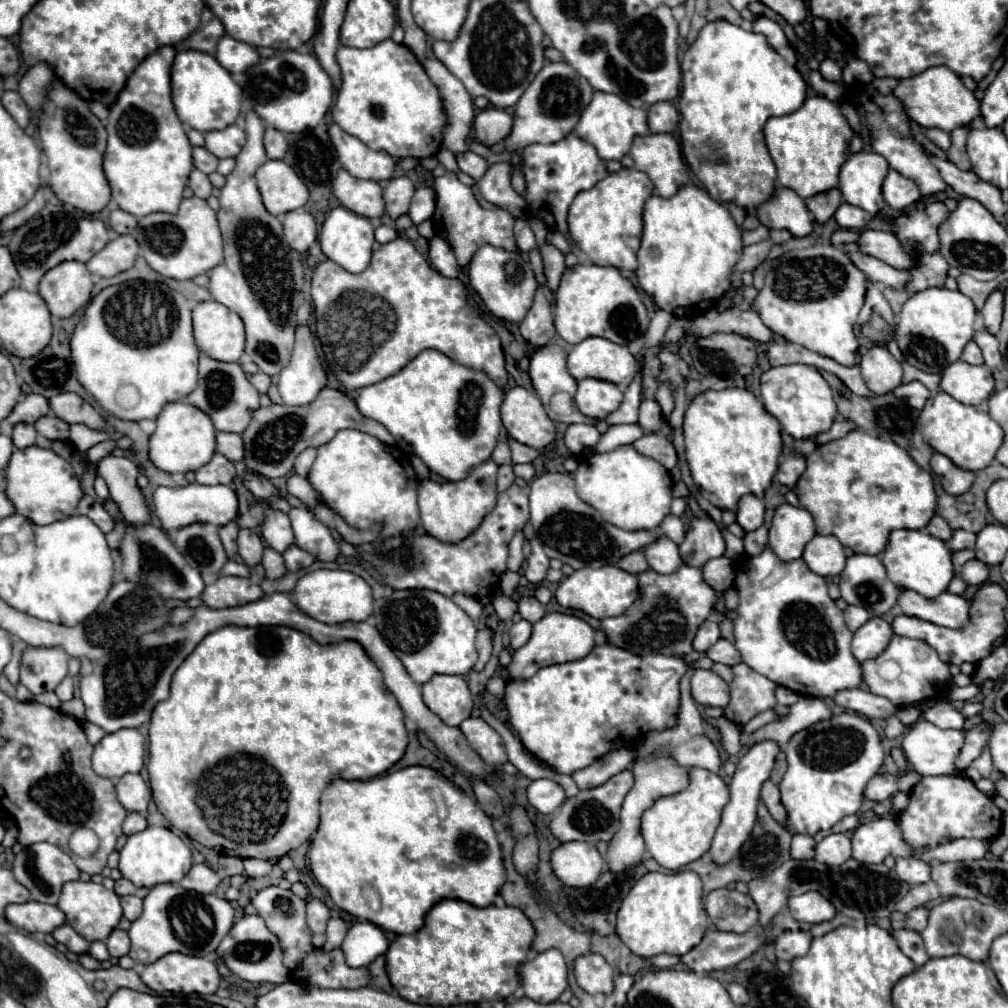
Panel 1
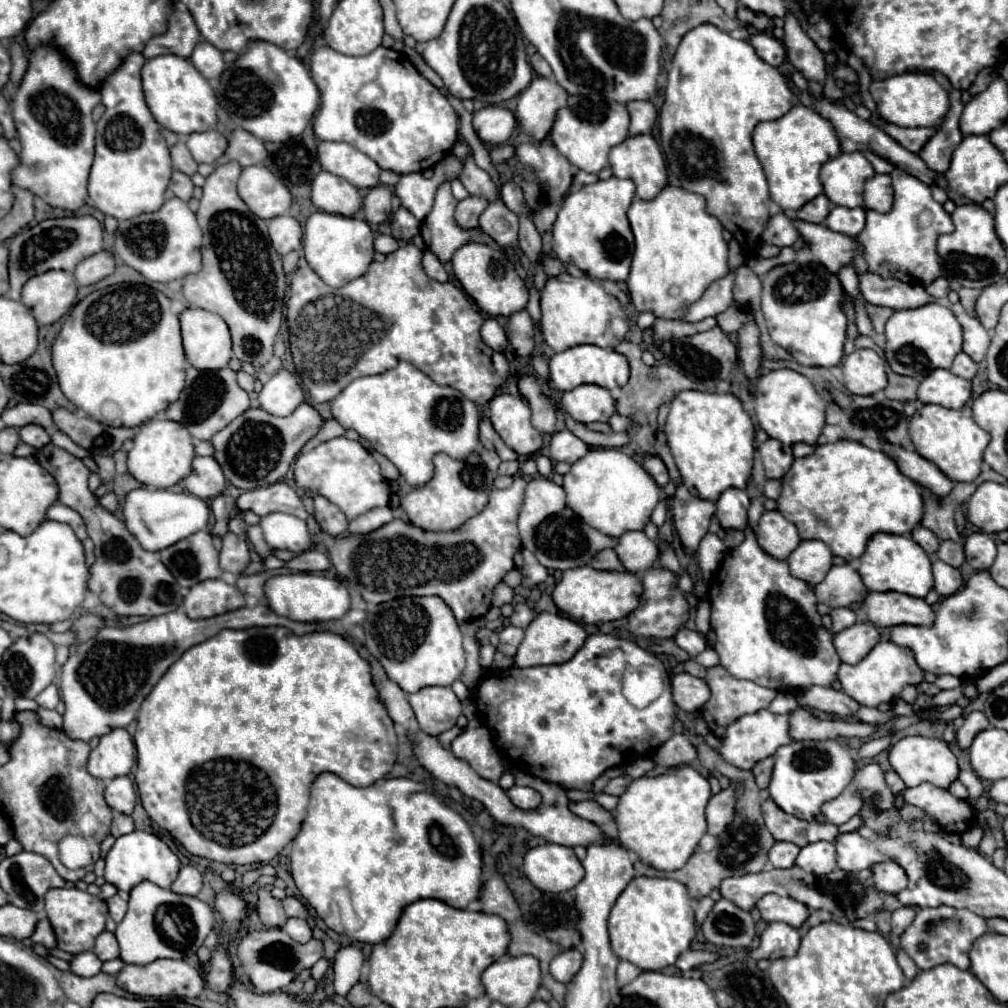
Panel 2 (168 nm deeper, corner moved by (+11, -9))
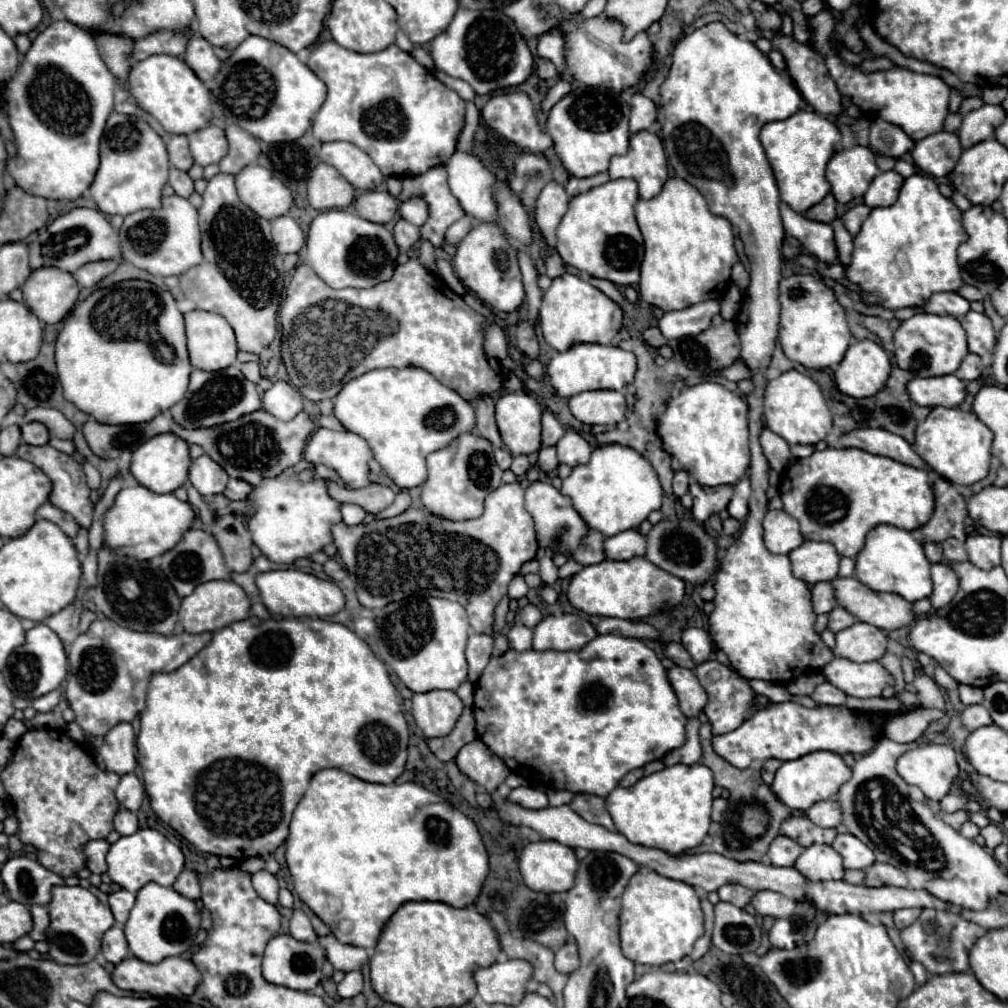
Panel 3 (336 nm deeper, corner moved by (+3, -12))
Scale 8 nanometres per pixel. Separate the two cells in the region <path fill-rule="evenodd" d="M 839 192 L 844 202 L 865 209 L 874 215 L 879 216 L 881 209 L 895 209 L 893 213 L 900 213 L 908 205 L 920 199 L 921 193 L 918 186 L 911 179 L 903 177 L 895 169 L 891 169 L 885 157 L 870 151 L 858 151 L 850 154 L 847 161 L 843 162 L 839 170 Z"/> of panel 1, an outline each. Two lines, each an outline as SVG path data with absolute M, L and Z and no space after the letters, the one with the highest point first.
M872 150L850 154L838 175L838 188L844 202L879 216L881 209L887 209L882 184L889 168L887 159Z
M889 168L882 184L882 195L887 209L895 209L893 213L900 213L908 205L920 199L918 186L911 179L903 177L895 169Z

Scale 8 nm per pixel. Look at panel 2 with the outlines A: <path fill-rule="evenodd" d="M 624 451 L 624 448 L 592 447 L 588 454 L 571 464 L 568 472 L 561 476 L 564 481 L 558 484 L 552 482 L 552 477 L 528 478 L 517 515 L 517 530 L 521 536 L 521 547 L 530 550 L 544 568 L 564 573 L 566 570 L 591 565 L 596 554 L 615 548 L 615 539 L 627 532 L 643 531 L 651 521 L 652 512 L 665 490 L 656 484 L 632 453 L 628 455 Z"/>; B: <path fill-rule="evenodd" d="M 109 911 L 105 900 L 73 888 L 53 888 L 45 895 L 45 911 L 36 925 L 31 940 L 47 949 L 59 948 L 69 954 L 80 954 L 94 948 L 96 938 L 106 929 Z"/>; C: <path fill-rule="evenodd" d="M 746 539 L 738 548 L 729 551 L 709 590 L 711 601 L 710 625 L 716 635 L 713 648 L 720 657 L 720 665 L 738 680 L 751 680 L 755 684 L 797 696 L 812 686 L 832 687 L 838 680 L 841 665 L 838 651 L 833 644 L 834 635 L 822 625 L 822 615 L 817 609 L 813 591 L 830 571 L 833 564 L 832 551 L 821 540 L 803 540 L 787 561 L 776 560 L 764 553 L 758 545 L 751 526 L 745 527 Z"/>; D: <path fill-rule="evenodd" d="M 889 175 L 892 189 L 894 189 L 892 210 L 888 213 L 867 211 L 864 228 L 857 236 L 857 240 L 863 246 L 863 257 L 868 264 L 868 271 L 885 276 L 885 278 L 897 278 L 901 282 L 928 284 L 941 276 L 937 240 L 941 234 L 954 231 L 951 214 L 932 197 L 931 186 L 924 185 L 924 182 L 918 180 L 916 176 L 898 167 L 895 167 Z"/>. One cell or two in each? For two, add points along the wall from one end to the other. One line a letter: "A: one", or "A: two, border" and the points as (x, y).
A: two, border (561, 483), (566, 504), (585, 522), (614, 539)
B: two, border (43, 915), (47, 918), (55, 933), (57, 946)
C: two, border (787, 561), (790, 572), (812, 587)
D: one

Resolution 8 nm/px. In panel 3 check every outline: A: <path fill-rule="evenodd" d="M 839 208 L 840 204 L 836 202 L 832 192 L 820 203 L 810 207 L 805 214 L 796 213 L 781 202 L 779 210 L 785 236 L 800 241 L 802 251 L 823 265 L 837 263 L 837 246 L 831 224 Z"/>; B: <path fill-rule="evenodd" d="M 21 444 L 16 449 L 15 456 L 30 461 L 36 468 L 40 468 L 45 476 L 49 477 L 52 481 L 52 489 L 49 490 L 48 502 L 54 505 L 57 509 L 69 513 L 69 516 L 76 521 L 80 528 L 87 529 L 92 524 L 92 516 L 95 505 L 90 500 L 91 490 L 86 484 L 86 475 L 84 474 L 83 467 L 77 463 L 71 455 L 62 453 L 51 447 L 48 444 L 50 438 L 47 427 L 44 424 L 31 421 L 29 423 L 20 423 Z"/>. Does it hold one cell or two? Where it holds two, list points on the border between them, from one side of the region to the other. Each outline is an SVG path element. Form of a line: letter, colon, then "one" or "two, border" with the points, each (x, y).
A: two, border (804, 216), (817, 220), (830, 224)
B: two, border (21, 442), (35, 445), (47, 444)

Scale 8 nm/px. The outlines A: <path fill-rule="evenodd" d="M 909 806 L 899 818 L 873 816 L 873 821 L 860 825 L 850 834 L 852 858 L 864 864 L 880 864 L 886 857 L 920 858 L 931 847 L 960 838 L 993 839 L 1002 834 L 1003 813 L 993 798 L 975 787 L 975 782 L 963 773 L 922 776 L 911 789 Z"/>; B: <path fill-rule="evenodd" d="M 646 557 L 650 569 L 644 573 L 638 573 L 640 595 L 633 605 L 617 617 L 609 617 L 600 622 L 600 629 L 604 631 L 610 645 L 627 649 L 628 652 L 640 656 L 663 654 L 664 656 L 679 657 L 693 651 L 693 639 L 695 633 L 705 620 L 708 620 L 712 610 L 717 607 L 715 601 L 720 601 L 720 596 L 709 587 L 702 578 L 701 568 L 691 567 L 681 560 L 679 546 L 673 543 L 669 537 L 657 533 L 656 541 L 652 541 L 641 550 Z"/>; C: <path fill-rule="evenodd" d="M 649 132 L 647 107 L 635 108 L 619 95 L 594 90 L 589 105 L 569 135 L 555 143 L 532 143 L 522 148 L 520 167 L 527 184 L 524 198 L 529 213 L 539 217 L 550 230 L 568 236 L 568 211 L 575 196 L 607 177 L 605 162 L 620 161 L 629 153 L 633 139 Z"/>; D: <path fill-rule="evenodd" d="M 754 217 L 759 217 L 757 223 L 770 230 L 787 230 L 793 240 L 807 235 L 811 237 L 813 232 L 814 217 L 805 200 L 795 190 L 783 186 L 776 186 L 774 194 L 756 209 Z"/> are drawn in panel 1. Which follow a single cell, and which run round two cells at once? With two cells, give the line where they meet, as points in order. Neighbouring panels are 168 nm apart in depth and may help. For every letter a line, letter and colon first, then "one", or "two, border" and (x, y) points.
A: two, border (896, 818), (903, 837), (910, 844), (928, 845), (930, 847)
B: two, border (683, 564), (667, 574), (657, 572), (653, 568), (650, 569)
C: two, border (571, 132), (590, 144), (604, 162)
D: one

